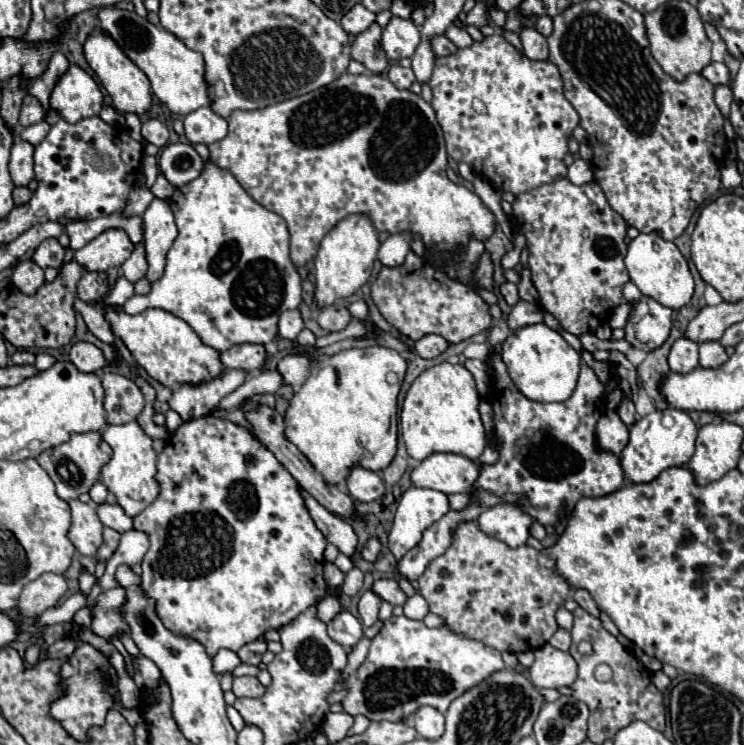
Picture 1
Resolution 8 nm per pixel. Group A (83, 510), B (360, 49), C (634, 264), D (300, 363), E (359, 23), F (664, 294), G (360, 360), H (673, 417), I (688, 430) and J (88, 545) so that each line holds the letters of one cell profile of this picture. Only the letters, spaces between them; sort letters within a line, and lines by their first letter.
A J
B
C F
D
E
G
H I

